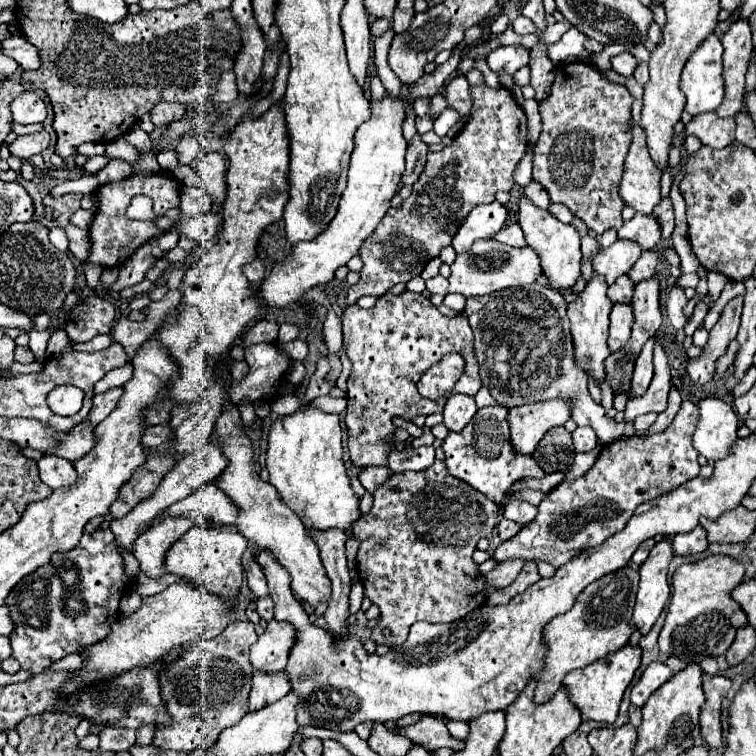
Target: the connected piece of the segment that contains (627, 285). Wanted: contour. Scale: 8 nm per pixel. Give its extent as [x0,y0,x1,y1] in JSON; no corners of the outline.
[609,274,633,302]

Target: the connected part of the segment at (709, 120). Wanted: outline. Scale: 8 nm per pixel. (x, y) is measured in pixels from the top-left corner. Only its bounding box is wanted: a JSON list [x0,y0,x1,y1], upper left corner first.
[685,114,735,148]

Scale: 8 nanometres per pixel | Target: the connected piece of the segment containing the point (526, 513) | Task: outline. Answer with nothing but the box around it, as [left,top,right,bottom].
[503,500,537,526]

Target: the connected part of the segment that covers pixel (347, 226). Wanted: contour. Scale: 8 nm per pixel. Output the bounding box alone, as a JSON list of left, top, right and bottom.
[261,94,407,306]

